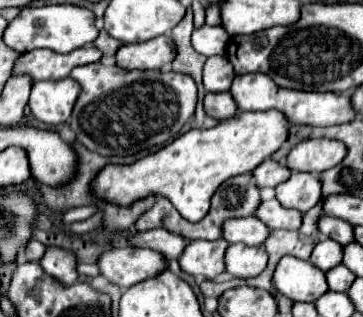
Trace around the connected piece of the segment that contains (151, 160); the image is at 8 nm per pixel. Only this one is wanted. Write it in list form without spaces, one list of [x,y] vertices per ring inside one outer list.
[[[241,112],[235,118],[221,120],[209,130],[189,130],[135,164],[107,166],[95,178],[93,192],[113,204],[127,206],[145,196],[169,196],[171,204],[189,222],[199,222],[209,210],[209,200],[219,184],[231,176],[253,172],[265,158],[281,148],[289,136],[289,118],[283,112]]]

